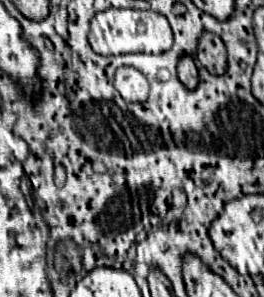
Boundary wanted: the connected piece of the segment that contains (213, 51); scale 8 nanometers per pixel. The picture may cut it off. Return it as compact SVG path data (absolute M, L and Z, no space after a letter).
M206 31L200 37L196 57L214 75L222 75L226 71L226 47L224 47L222 39L214 33Z

